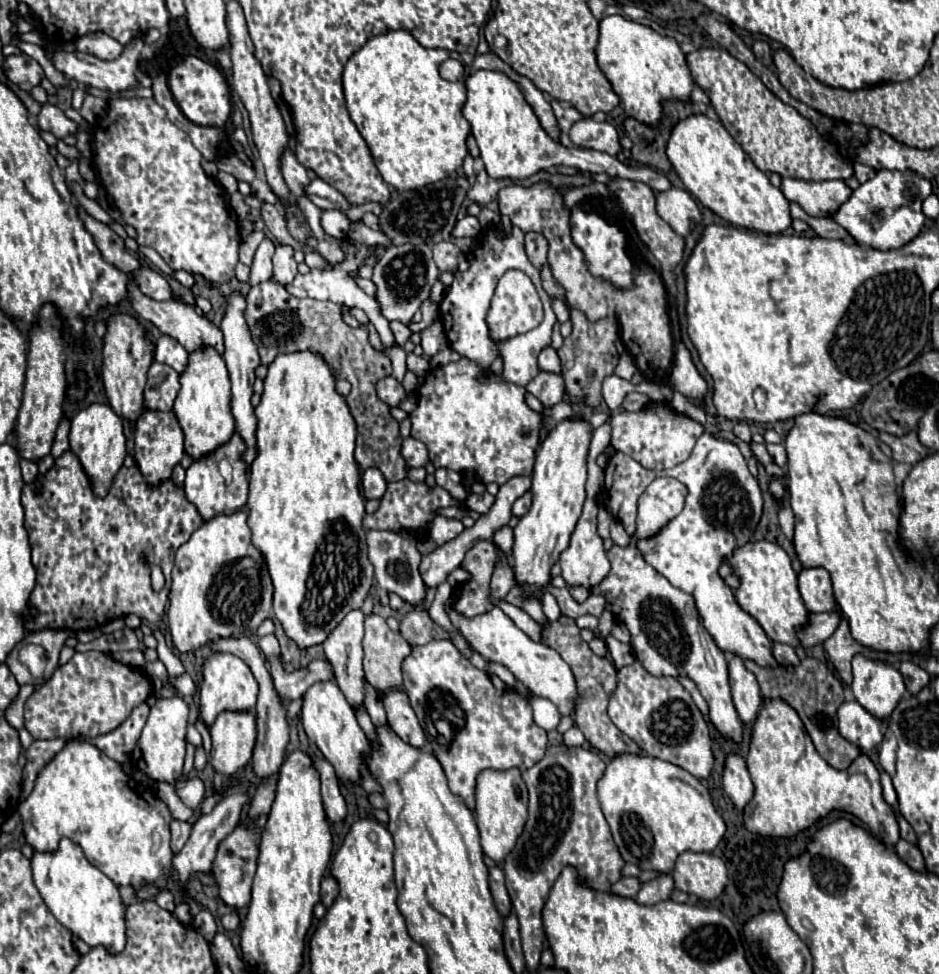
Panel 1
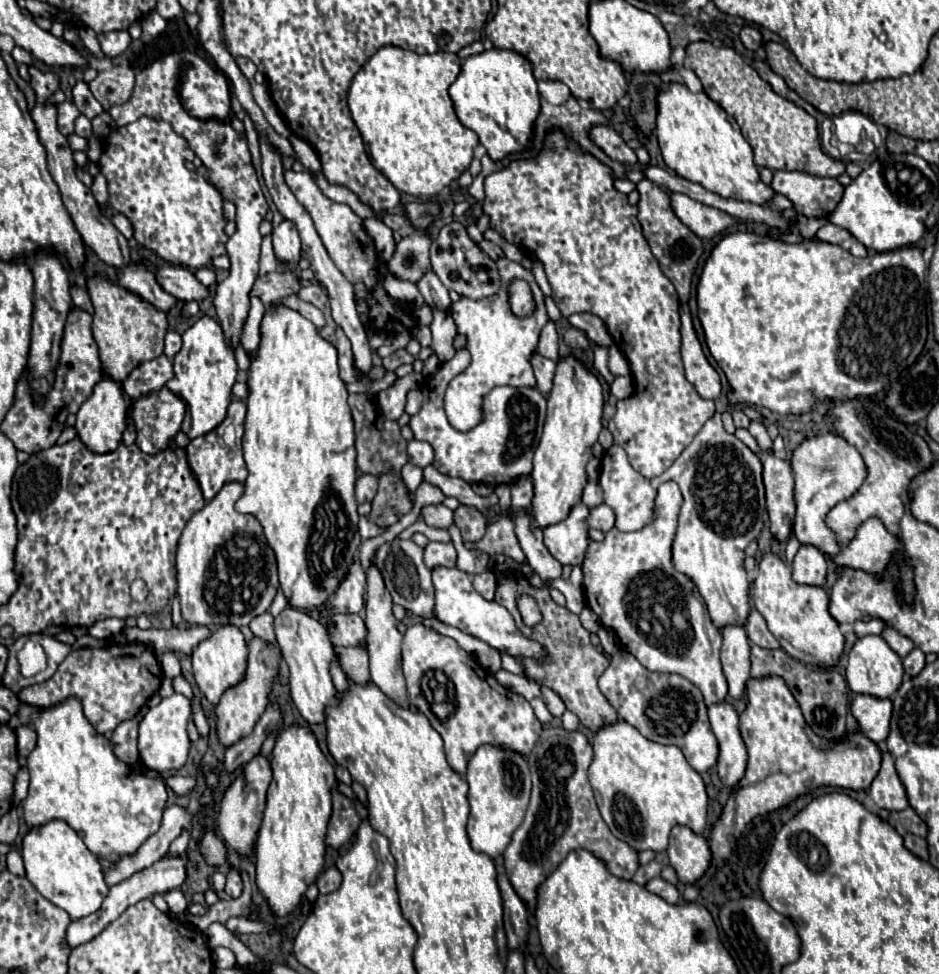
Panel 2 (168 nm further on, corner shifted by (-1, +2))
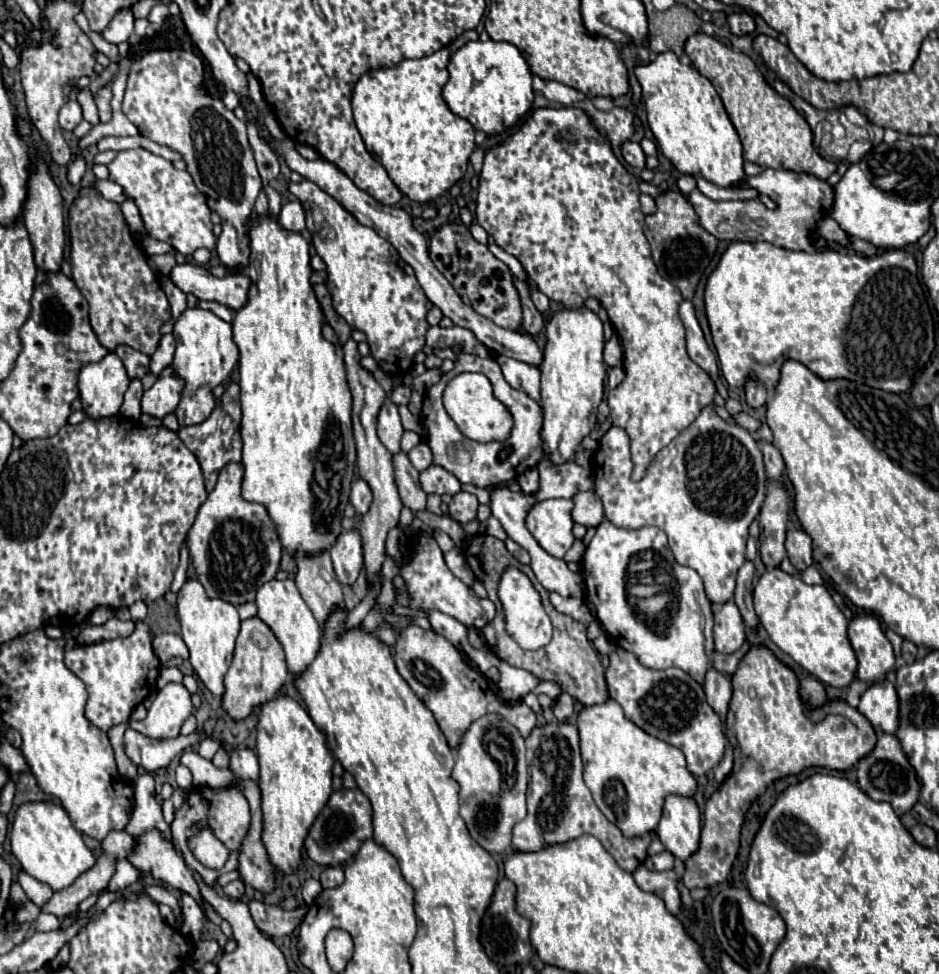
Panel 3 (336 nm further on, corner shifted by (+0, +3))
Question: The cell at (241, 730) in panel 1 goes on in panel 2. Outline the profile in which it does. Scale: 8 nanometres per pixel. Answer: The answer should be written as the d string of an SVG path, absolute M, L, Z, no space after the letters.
M256 636L248 642L248 666L246 666L244 678L236 686L230 686L222 694L222 698L220 698L218 706L216 706L218 738L220 738L220 742L224 746L232 746L234 742L248 736L254 730L258 718L264 714L264 710L268 706L268 696L272 692L280 660L282 660L282 654L280 654L278 646L274 646L270 642L264 642L264 640L256 638Z

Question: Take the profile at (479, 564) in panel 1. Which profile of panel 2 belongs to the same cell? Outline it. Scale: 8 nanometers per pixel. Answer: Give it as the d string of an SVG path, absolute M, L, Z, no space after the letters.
M460 504L454 510L454 524L460 528L462 540L466 544L480 542L484 532L486 532L486 516L478 508L474 508L474 506Z

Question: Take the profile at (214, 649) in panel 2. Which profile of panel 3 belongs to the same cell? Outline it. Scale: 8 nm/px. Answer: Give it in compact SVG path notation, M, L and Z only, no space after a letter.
M185 581L177 595L177 615L181 623L181 637L191 653L191 665L201 683L213 693L223 695L223 677L231 665L235 639L239 635L239 613L231 603L221 599L209 599L199 581Z

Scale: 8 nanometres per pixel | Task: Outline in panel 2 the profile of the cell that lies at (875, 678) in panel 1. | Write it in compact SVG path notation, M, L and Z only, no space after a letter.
M862 636L854 642L850 654L848 654L848 668L846 668L846 682L850 686L850 690L858 692L858 694L872 694L872 696L892 696L898 686L900 680L904 676L904 668L902 668L902 658L888 646L888 642L882 636Z

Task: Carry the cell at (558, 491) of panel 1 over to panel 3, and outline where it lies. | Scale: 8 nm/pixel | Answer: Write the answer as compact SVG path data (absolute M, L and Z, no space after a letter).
M583 307L579 309L563 309L559 315L553 315L547 321L547 343L543 351L543 365L541 365L541 407L543 407L543 453L551 459L551 463L567 463L575 457L577 447L581 441L591 433L597 425L597 407L603 399L603 385L605 385L605 363L603 363L603 325L599 317Z

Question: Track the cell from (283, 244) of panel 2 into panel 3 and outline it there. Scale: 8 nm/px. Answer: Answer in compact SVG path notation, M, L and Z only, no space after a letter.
M289 201L281 207L279 215L279 225L285 231L295 231L295 233L305 233L305 211L299 201Z

